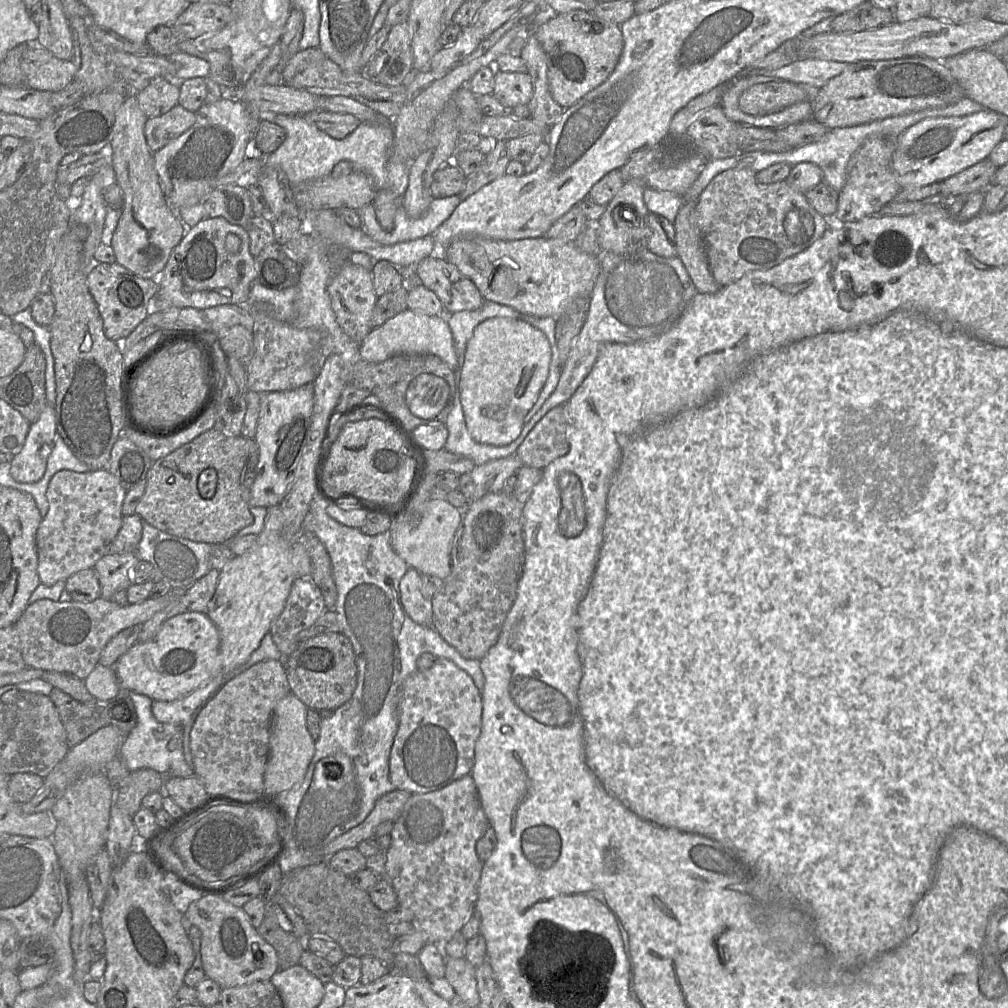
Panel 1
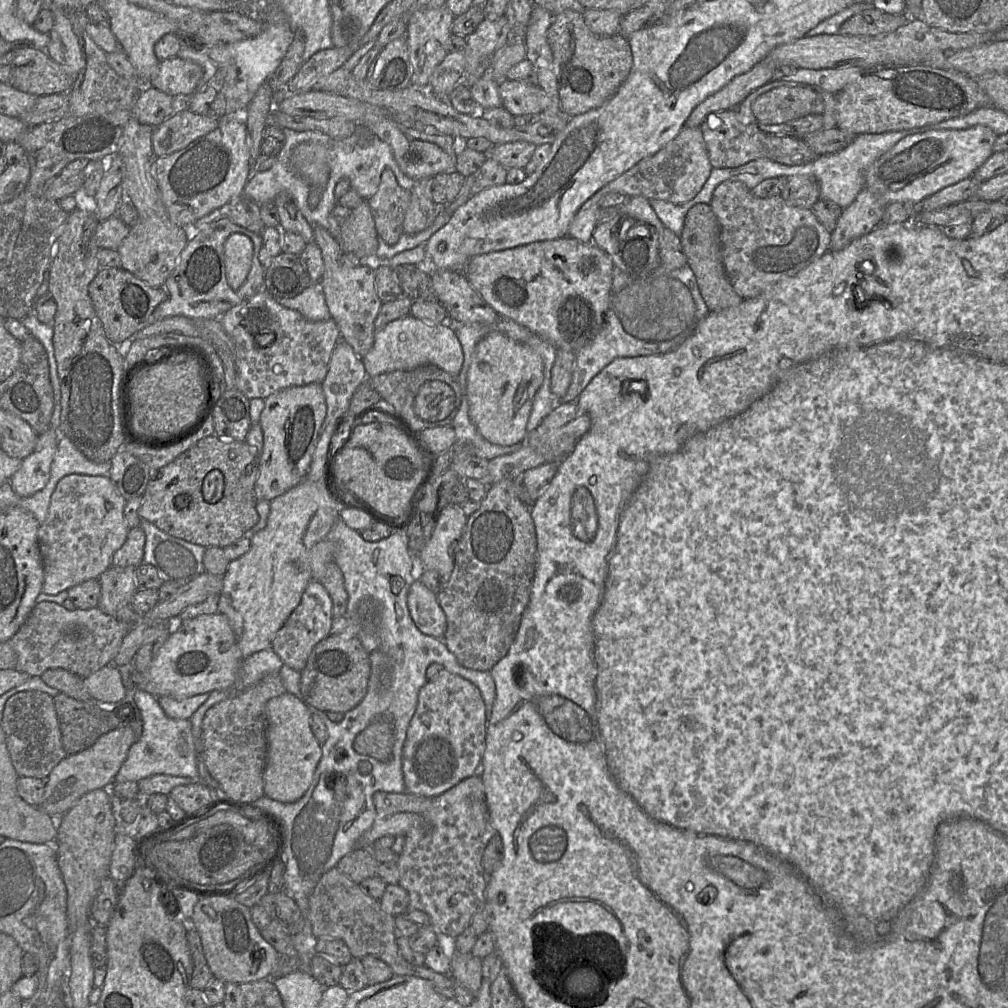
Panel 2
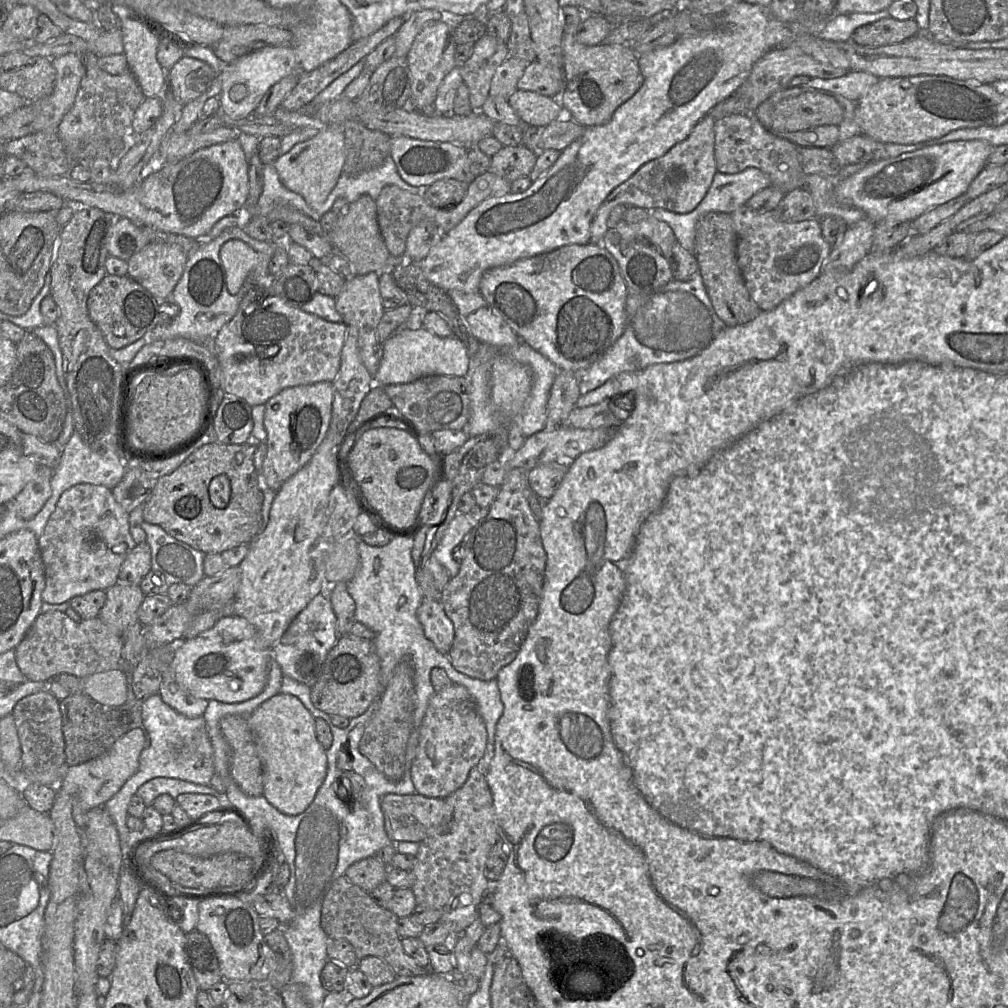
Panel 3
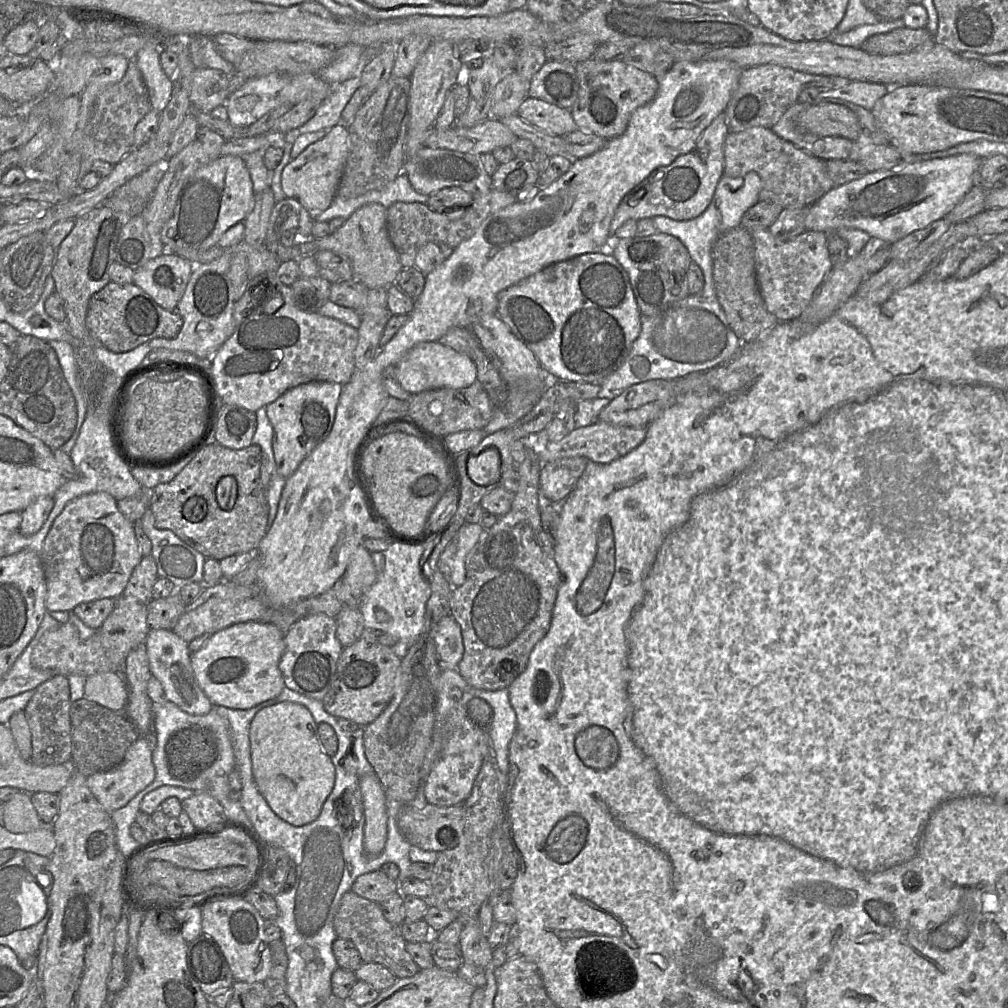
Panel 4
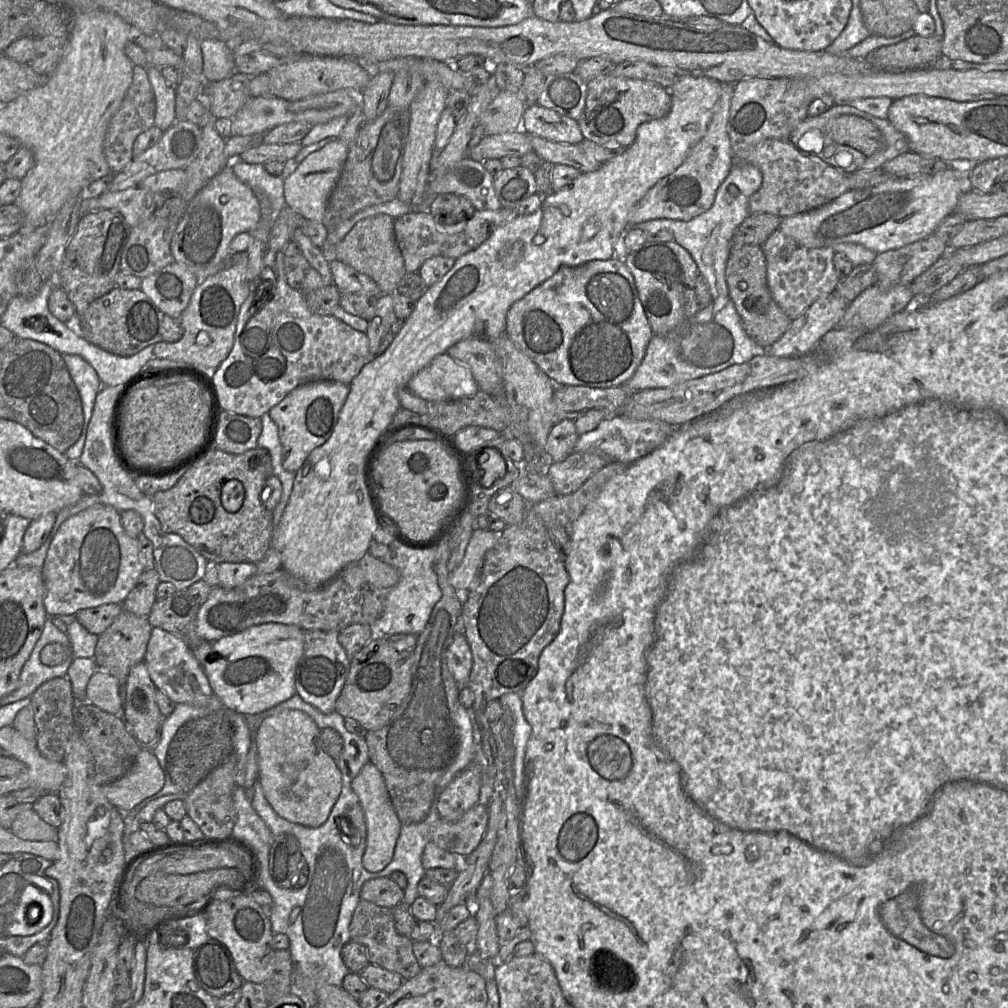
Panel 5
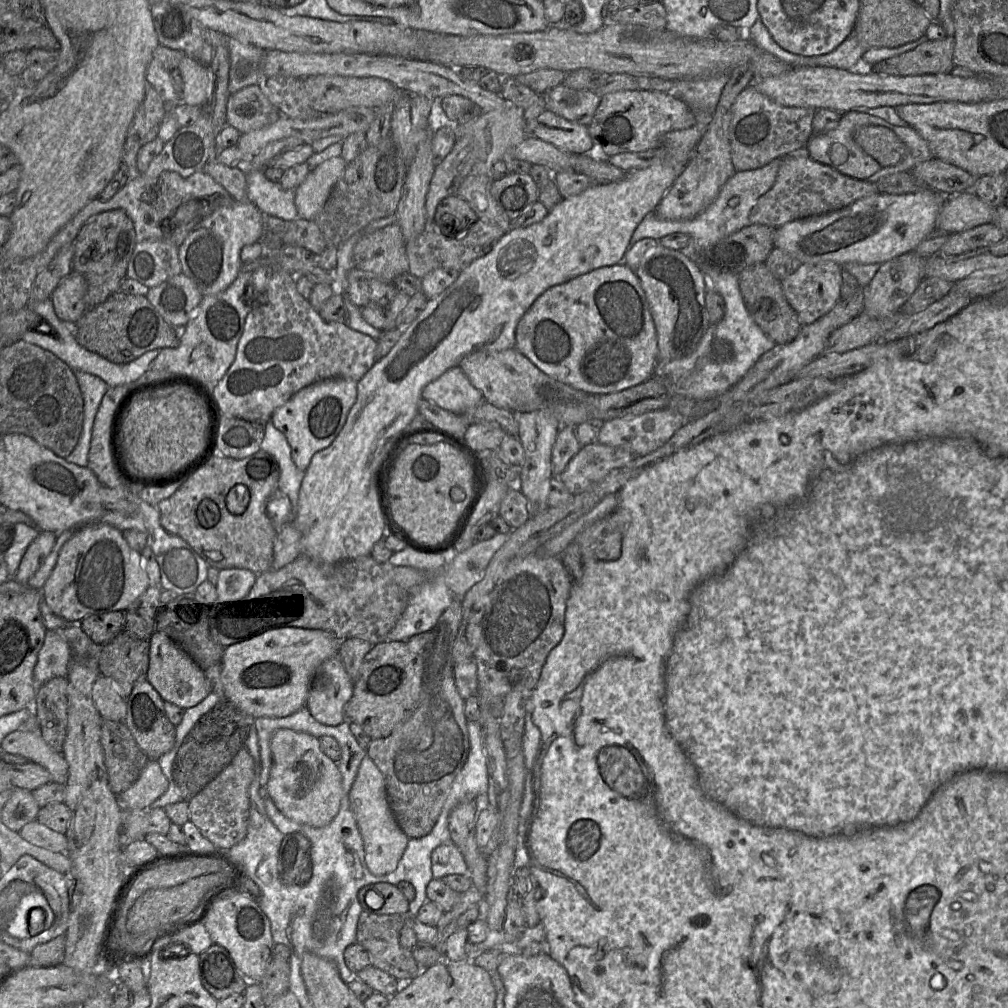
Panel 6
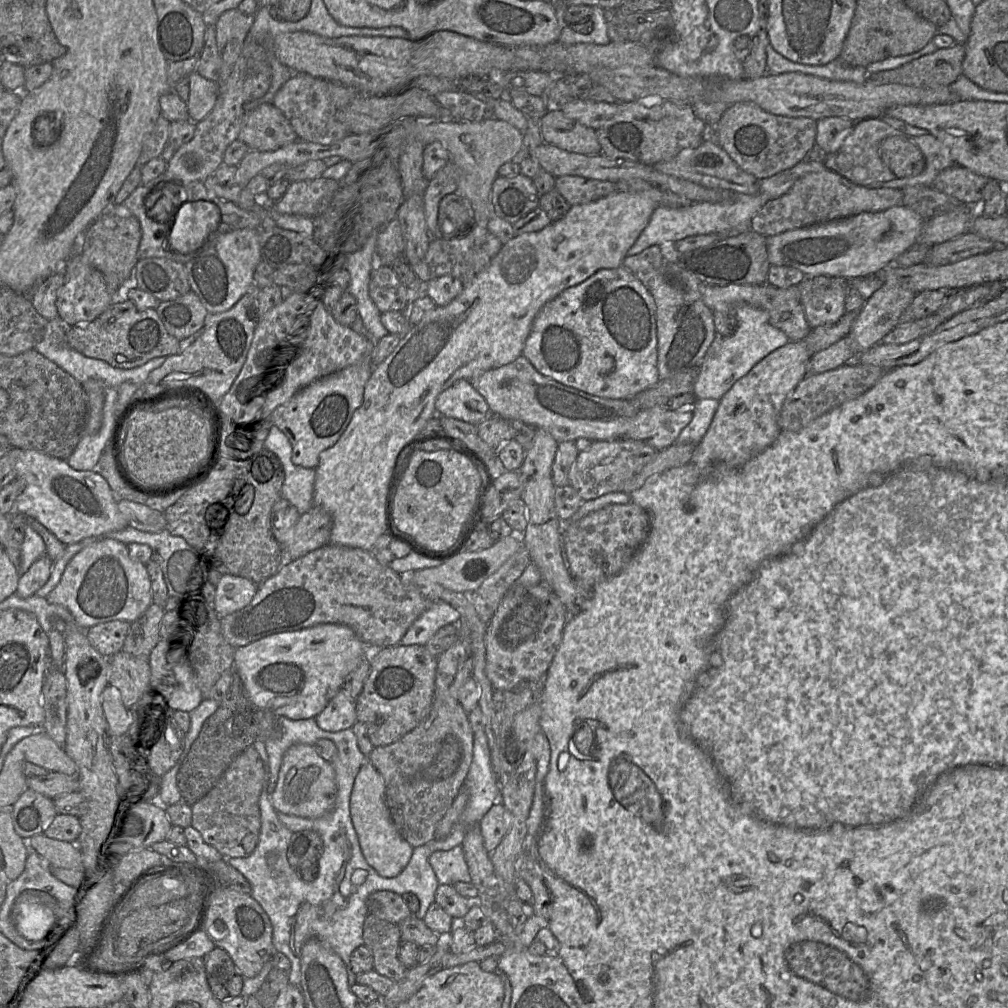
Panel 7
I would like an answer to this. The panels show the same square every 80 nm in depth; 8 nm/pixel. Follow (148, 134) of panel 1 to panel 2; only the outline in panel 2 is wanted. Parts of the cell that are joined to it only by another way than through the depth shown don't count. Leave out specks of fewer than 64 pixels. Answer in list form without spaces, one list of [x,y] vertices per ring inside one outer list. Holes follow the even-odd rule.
[[[188,109],[175,111],[152,130],[154,157],[166,157],[197,141],[218,127],[218,121]]]

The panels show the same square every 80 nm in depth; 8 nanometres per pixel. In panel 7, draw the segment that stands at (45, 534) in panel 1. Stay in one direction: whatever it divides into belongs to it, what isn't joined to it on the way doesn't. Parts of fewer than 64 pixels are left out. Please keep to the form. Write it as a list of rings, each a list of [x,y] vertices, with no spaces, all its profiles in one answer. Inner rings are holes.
[[[104,536],[71,558],[46,601],[65,607],[81,629],[88,629],[113,620],[132,623],[153,603],[153,597],[146,566],[130,557],[126,544]]]

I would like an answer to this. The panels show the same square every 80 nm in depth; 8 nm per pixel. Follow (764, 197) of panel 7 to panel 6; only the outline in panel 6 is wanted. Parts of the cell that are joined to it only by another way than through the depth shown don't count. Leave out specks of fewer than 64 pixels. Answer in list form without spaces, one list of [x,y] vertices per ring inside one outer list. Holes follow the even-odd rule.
[[[776,159],[758,169],[735,171],[722,186],[714,202],[692,219],[672,221],[661,219],[654,213],[648,215],[635,229],[628,244],[628,249],[643,238],[652,238],[658,242],[666,235],[680,233],[691,238],[693,248],[696,251],[705,251],[750,224],[751,210],[756,206],[759,198],[773,187],[780,164],[781,160]]]

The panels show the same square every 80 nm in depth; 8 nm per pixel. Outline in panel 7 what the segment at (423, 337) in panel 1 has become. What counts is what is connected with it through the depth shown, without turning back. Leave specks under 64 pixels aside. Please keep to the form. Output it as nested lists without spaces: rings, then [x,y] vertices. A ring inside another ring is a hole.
[[[458,380],[441,392],[435,401],[435,408],[442,416],[475,426],[493,415],[484,397],[466,380]]]

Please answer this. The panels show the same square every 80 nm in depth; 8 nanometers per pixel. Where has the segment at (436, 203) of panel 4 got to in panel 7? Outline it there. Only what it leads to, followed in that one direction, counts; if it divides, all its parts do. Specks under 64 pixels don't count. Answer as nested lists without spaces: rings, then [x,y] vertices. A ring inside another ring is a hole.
[[[454,194],[441,201],[438,228],[443,238],[452,239],[465,236],[475,224],[474,211],[466,198]]]

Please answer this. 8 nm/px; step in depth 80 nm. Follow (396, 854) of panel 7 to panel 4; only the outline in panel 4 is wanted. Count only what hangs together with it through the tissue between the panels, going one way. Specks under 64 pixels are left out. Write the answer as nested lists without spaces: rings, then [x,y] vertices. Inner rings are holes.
[[[375,772],[359,780],[365,814],[364,849],[367,856],[377,856],[385,848],[389,813],[387,796]]]

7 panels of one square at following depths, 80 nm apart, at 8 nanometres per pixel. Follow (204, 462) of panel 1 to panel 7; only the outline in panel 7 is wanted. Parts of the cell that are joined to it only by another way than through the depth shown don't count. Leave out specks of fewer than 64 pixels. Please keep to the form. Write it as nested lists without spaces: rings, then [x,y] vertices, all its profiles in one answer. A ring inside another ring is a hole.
[[[262,453],[243,463],[229,462],[223,458],[207,479],[184,492],[164,511],[166,530],[186,540],[212,572],[220,576],[246,578],[259,585],[276,575],[283,566],[281,545],[272,531],[271,513],[275,503],[282,498],[284,479],[280,462],[268,453]]]

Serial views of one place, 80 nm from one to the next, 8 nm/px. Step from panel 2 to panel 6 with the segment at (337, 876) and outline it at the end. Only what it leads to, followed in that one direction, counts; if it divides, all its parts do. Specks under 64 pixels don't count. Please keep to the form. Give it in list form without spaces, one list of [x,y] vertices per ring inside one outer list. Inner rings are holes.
[[[362,910],[358,922],[356,931],[356,941],[363,946],[370,955],[371,965],[390,974],[396,978],[402,984],[411,981],[417,975],[420,974],[420,967],[413,957],[412,950],[405,949],[401,946],[399,941],[399,932],[407,919],[412,918],[408,915],[378,915]]]

